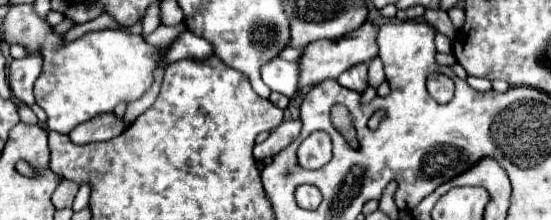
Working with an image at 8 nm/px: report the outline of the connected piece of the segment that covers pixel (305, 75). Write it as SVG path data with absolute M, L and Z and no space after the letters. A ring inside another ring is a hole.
M363 22L357 30L351 34L339 38L339 40L315 40L309 42L299 58L299 88L311 88L327 78L337 78L343 70L349 70L351 66L359 62L369 62L371 58L377 56L377 46L375 46L375 34L377 28L369 22Z

